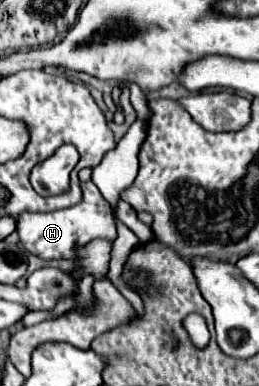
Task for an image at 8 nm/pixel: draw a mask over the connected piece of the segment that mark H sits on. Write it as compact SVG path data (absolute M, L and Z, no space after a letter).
M92 181L82 185L82 193L82 203L70 209L52 213L24 213L18 217L18 235L28 253L40 259L74 259L74 249L90 243L92 239L116 239L116 225L112 219L110 203L102 197Z

